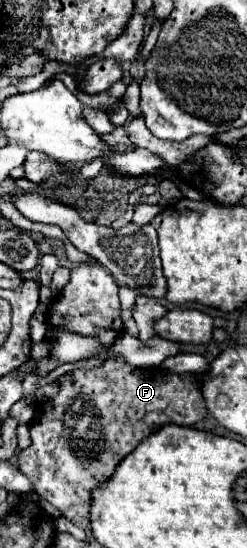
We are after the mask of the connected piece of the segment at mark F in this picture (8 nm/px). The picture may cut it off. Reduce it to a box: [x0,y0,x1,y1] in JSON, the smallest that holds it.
[18,358,206,528]

